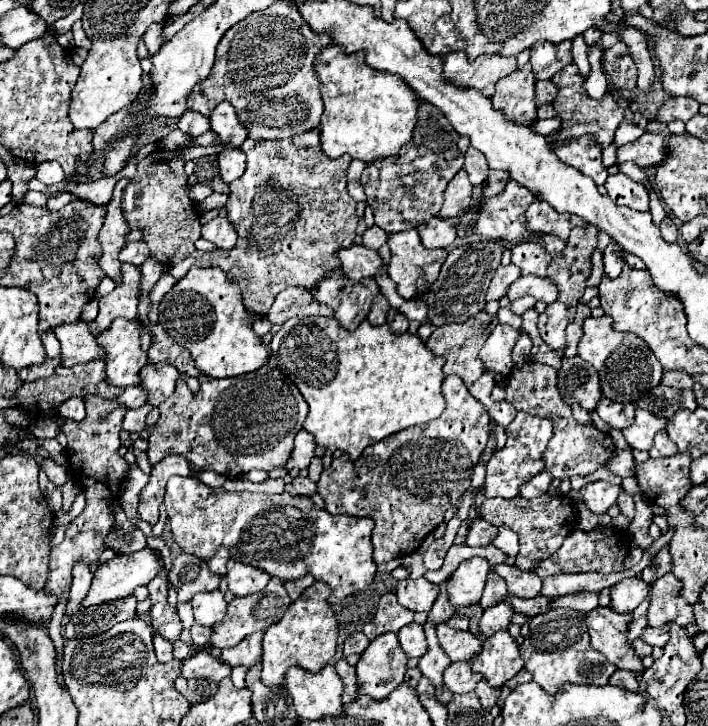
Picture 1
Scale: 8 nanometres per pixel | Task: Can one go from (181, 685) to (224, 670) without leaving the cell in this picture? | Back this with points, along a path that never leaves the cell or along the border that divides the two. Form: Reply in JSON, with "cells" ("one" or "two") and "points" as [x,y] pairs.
{"cells":"two","points":[[180,676],[188,679],[211,679],[212,681],[215,681],[217,684],[219,684]]}

